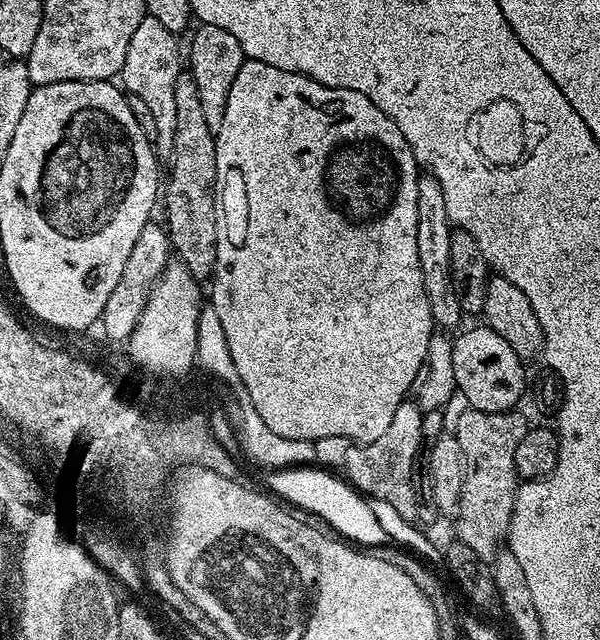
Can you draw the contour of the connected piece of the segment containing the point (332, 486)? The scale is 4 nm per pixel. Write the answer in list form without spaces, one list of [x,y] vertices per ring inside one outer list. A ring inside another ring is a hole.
[[[300,465],[293,468],[282,468],[270,472],[267,488],[274,496],[297,506],[323,519],[328,528],[338,536],[350,542],[357,542],[361,547],[384,546],[388,542],[383,530],[374,516],[369,501],[344,478],[337,478],[334,472],[313,465]],[[331,526],[331,527],[330,527]],[[353,540],[353,541],[352,541]]]

